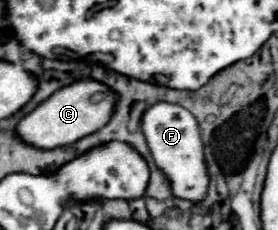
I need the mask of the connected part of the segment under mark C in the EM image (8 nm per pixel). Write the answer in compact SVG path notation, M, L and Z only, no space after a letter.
M80 79L80 83L72 83L72 87L62 87L56 95L50 95L40 107L28 113L18 125L16 133L30 145L38 149L54 149L70 145L108 123L112 111L116 107L116 91L108 91L104 83L92 83L92 79Z

